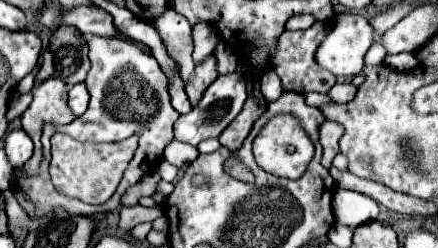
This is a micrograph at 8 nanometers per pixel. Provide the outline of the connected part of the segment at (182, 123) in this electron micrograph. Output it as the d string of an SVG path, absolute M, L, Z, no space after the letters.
M228 73L228 75L218 75L218 79L204 91L202 99L198 101L196 107L192 107L190 113L180 115L174 123L174 139L188 143L188 145L198 145L204 139L218 137L228 123L240 113L244 101L246 101L246 85L244 79L238 73Z

